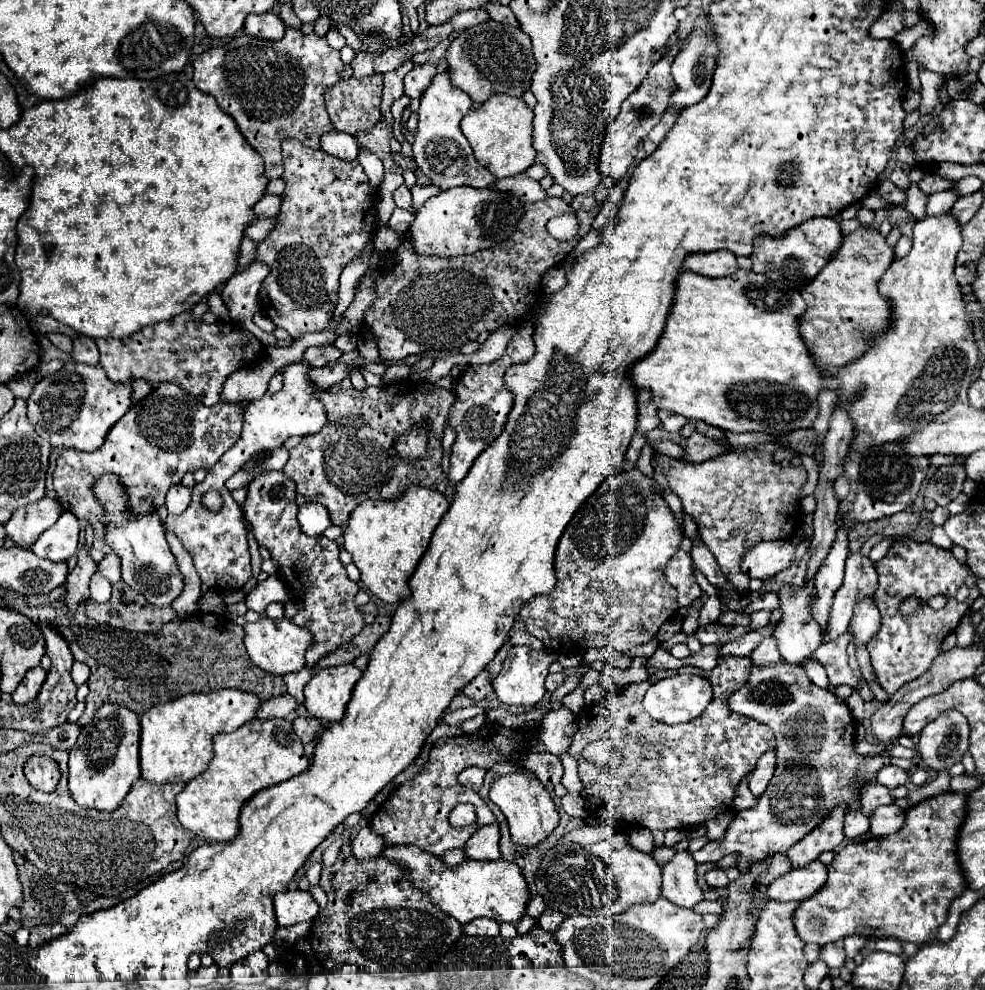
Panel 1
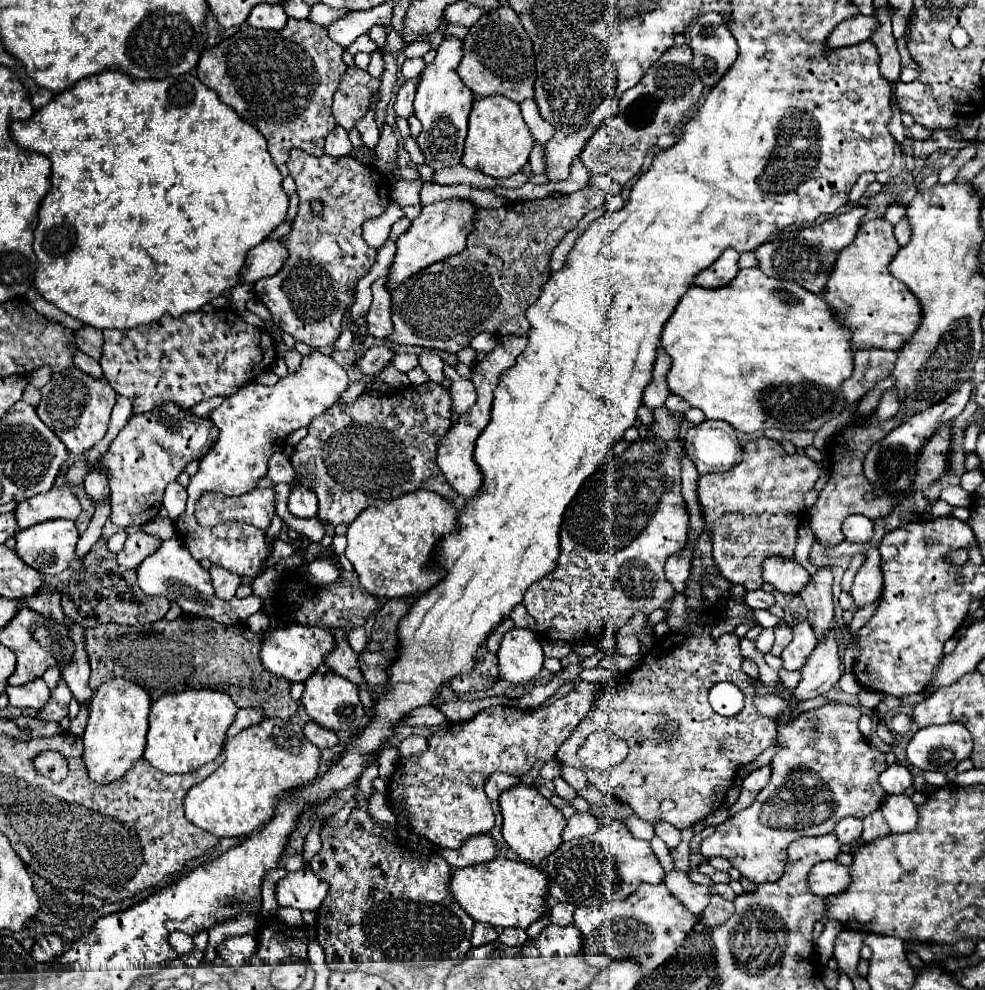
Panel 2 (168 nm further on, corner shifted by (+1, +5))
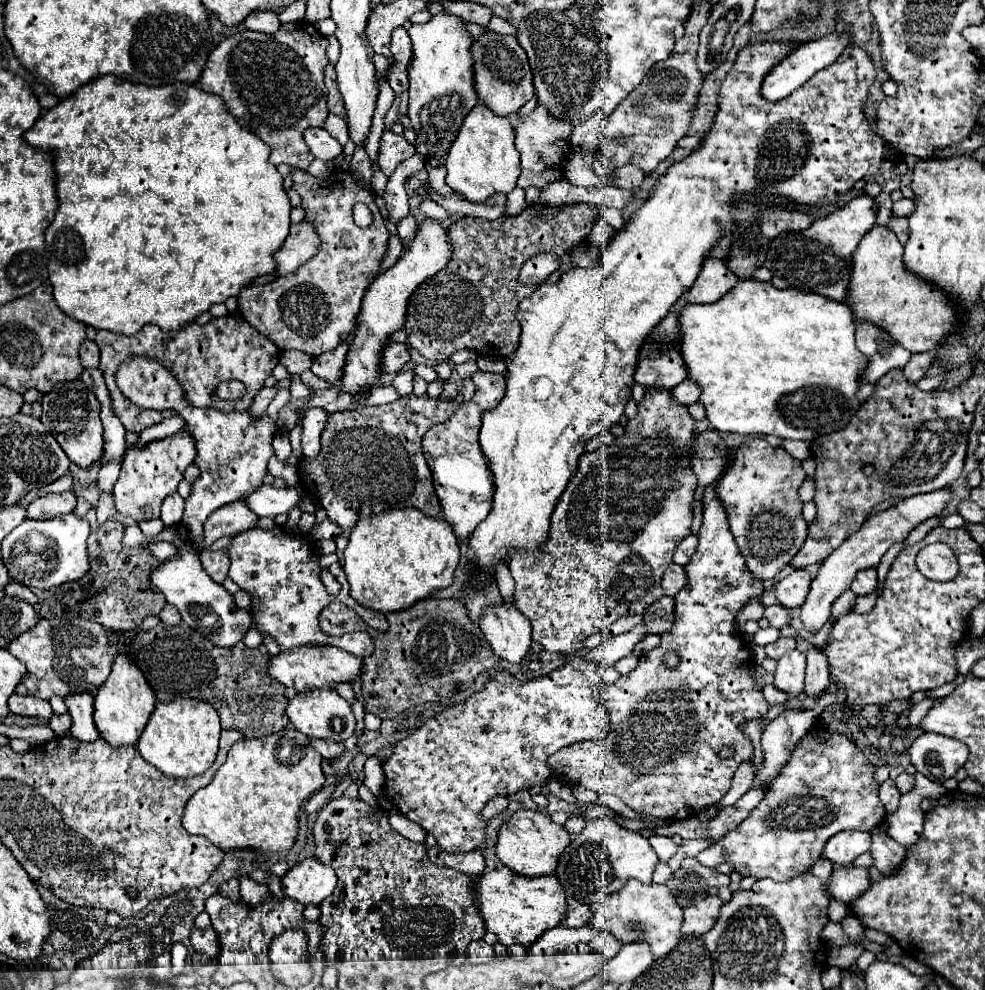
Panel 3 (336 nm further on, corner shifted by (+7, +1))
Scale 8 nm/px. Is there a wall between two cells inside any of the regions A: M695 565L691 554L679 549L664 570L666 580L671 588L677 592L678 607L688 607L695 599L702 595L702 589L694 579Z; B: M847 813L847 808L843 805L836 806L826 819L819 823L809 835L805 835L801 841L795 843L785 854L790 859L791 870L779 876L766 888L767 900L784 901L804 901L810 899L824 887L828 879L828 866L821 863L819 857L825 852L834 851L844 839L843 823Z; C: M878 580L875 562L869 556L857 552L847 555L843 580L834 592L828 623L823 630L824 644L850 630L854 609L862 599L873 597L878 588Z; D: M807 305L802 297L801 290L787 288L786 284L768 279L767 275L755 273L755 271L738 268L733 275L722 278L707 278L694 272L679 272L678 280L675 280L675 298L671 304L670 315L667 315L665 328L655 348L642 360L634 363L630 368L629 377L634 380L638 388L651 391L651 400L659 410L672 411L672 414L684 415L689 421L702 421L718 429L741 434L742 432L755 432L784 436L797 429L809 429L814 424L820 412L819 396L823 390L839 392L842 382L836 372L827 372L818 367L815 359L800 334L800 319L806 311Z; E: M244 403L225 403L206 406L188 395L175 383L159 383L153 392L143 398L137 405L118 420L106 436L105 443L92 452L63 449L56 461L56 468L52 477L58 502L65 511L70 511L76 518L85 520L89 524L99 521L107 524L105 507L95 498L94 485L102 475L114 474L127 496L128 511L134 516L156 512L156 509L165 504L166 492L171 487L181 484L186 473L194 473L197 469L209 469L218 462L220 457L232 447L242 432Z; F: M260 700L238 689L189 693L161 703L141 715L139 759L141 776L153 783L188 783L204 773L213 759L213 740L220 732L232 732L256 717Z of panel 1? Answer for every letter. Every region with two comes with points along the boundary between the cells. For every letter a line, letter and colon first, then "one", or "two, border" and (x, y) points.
A: one
B: two, border (818, 860), (813, 860), (805, 866), (791, 870)
C: one
D: one
E: one
F: one

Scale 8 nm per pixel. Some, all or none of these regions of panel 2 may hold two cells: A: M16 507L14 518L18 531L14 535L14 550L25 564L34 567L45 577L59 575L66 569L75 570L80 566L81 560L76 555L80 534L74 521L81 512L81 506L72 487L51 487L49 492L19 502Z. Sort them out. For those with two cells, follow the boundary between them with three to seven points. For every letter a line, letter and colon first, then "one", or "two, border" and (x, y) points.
A: two, border (73, 521), (71, 519), (55, 518), (41, 521), (24, 529), (18, 529)

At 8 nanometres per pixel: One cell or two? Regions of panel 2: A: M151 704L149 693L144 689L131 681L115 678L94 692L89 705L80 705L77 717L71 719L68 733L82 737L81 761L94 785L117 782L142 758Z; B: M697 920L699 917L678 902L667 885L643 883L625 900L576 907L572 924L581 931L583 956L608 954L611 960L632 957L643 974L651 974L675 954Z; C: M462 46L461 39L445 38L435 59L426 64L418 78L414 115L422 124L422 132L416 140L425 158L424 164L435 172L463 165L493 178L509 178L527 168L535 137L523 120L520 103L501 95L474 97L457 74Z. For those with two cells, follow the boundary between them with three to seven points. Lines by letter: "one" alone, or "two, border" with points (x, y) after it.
A: two, border (89, 705), (86, 721), (82, 736)
B: one
C: two, border (474, 97), (467, 117), (467, 131), (460, 158), (461, 164)

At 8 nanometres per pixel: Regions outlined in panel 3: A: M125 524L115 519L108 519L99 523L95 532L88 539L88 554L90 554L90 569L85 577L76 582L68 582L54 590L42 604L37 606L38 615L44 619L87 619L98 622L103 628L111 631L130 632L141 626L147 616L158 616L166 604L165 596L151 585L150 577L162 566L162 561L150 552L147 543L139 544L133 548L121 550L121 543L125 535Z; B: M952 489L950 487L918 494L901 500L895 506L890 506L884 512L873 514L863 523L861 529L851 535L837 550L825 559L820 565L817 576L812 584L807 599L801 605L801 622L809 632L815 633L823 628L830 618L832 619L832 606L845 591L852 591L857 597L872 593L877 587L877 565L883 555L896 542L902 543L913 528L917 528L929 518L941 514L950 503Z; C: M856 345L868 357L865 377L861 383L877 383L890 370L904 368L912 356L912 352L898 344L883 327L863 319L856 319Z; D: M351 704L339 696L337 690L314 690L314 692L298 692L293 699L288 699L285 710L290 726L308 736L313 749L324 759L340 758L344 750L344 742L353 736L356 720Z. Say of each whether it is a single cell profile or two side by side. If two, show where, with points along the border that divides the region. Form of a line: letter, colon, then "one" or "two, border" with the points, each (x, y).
A: one
B: two, border (875, 569), (873, 567), (865, 567), (858, 571), (850, 583), (850, 590)
C: one
D: two, border (310, 739), (324, 738), (342, 743)

